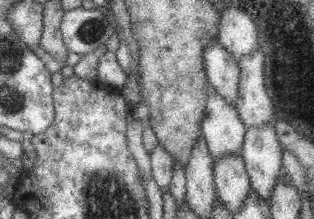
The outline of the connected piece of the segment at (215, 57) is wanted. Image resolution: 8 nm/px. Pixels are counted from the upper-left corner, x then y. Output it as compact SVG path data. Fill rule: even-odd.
M217 38L207 46L203 57L209 85L234 107L238 98L238 82L240 82L238 61L219 45Z

